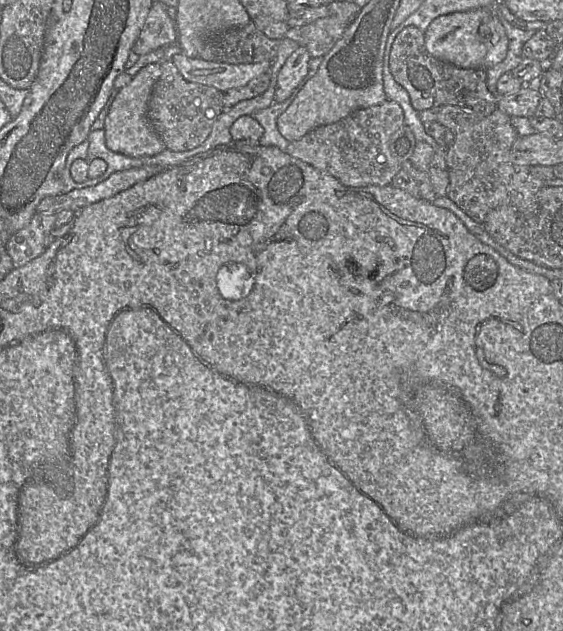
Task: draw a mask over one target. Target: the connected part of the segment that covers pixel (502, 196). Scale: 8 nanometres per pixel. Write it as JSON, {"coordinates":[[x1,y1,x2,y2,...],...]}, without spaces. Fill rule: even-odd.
{"coordinates":[[455,105,442,106,437,116,436,121,450,129,454,134,454,141,447,148,446,154,449,177,446,196,478,223,484,222,491,210,501,206,514,207,525,215,536,215,539,212,536,194,543,188,544,181,534,177,530,173,529,166,515,165,510,162,509,154,513,143,518,138,510,117,497,108,490,115,483,116]]}

